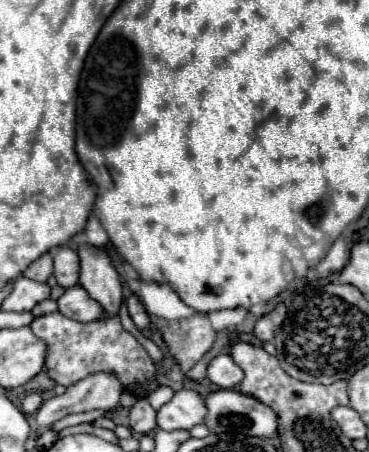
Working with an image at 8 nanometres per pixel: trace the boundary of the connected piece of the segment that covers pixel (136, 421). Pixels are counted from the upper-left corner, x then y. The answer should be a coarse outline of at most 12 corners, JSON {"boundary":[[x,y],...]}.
{"boundary":[[139,399],[131,407],[131,431],[149,435],[157,411]]}

